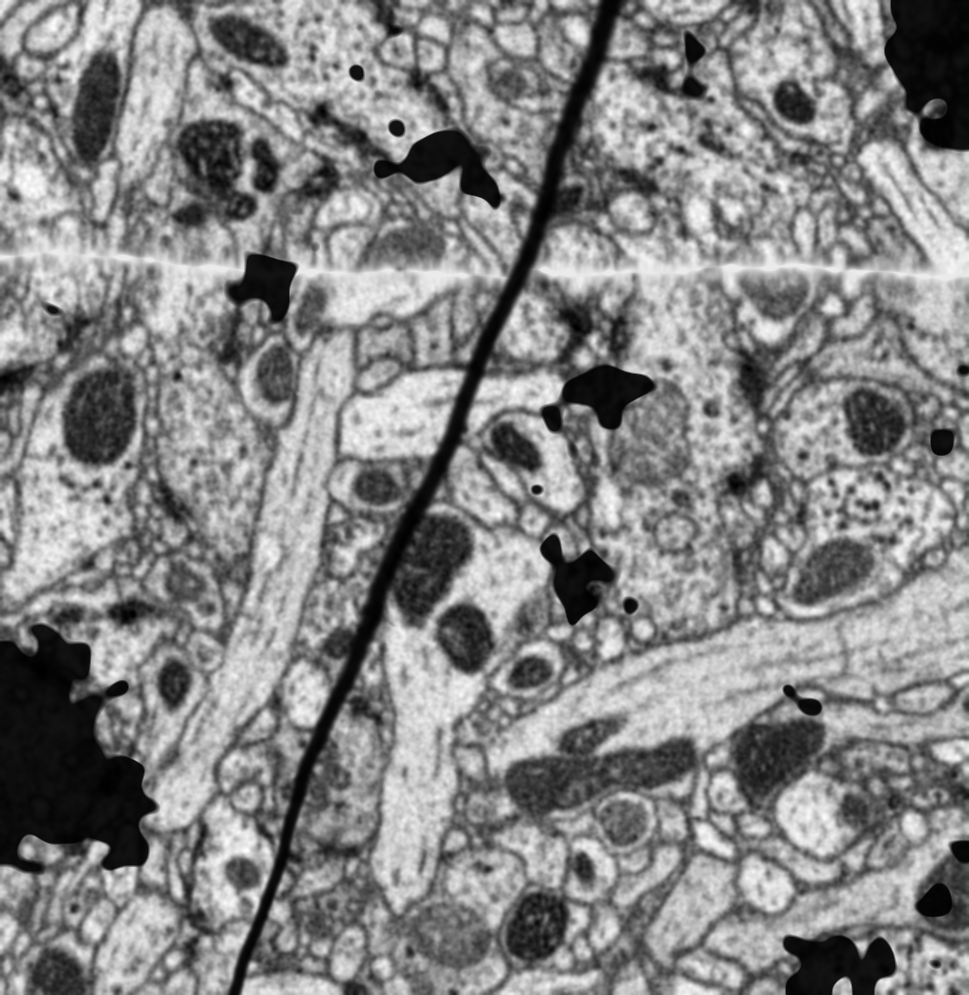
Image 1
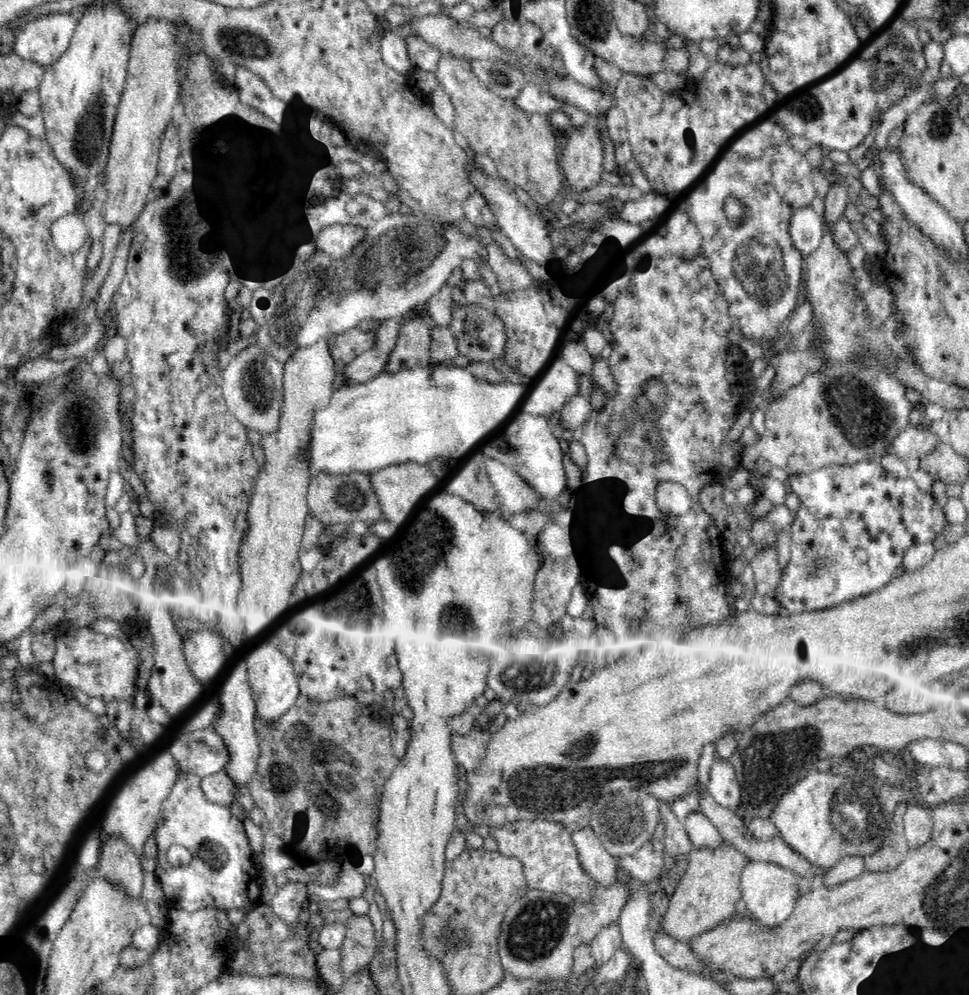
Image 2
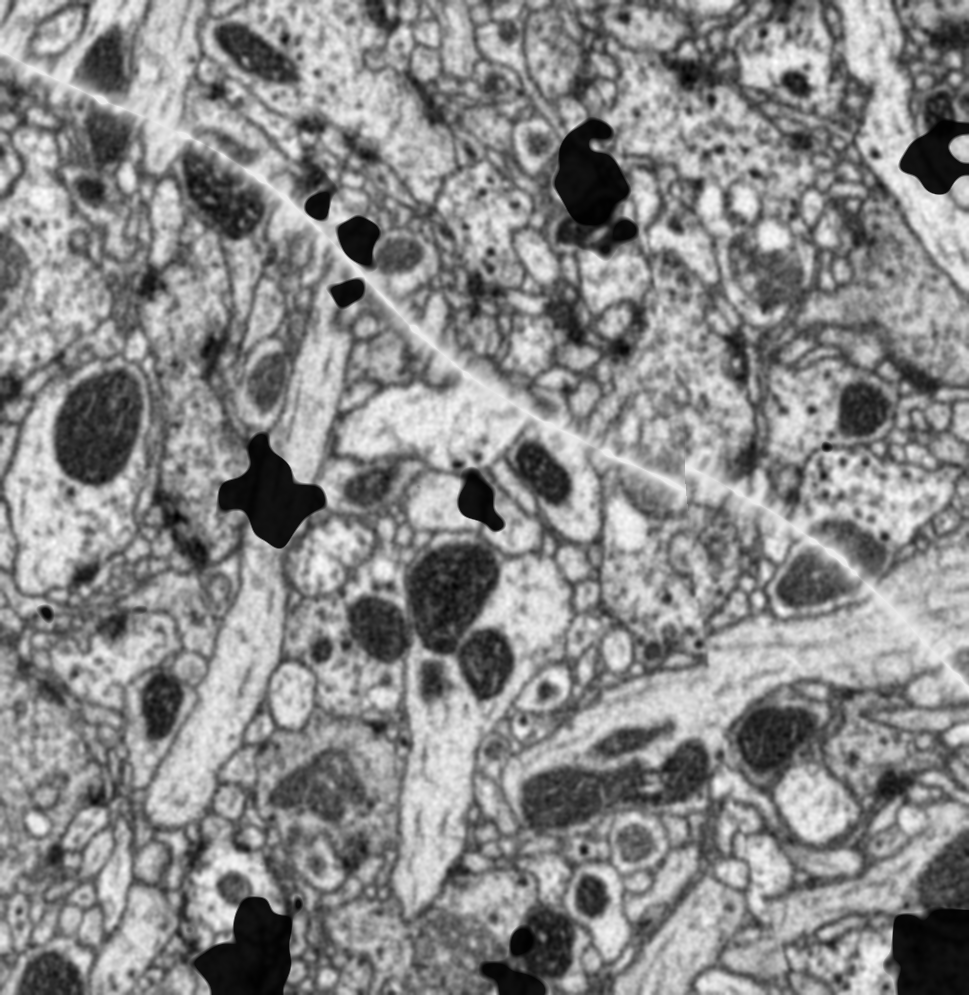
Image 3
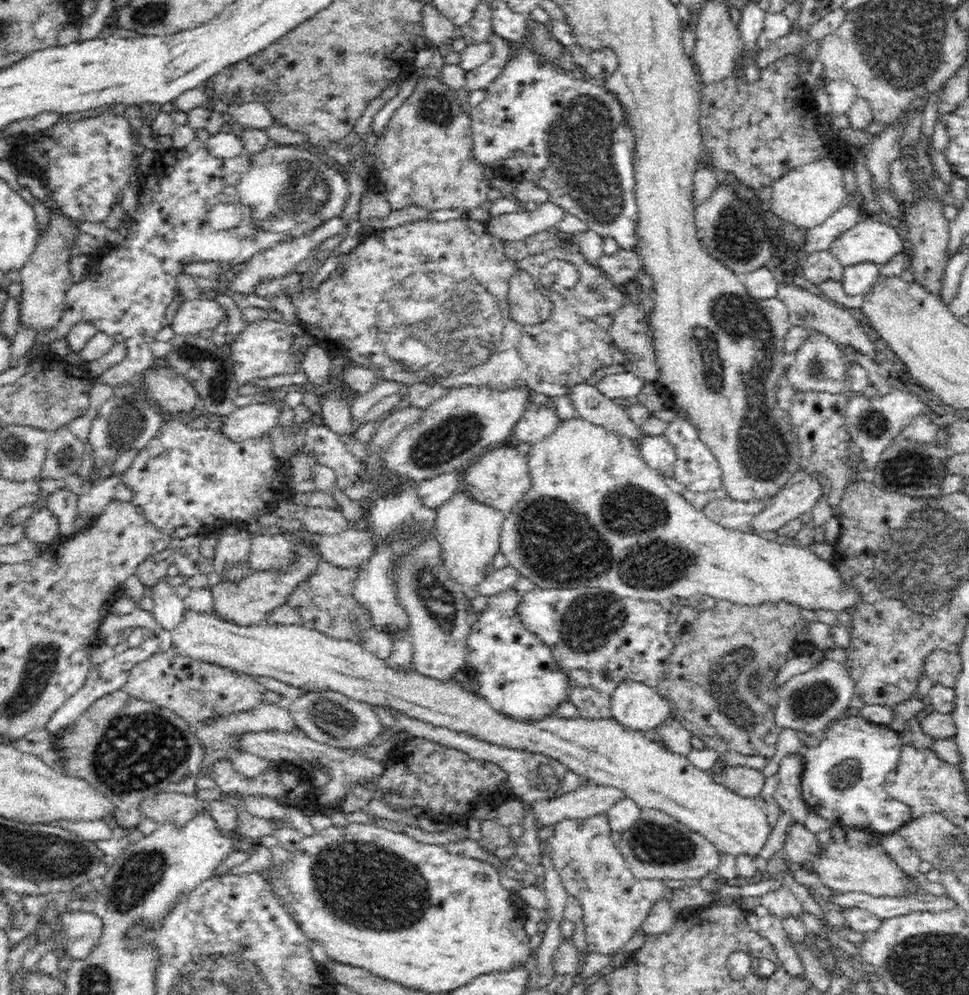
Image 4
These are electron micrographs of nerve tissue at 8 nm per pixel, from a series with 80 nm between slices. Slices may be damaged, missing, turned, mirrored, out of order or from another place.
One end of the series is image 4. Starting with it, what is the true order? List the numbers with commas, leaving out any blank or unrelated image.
4, 3, 1, 2

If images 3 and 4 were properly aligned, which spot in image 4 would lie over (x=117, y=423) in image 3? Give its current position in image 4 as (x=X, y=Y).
(x=371, y=869)

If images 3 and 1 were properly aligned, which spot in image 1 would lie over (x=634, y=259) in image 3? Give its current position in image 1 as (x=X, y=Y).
(x=612, y=244)

